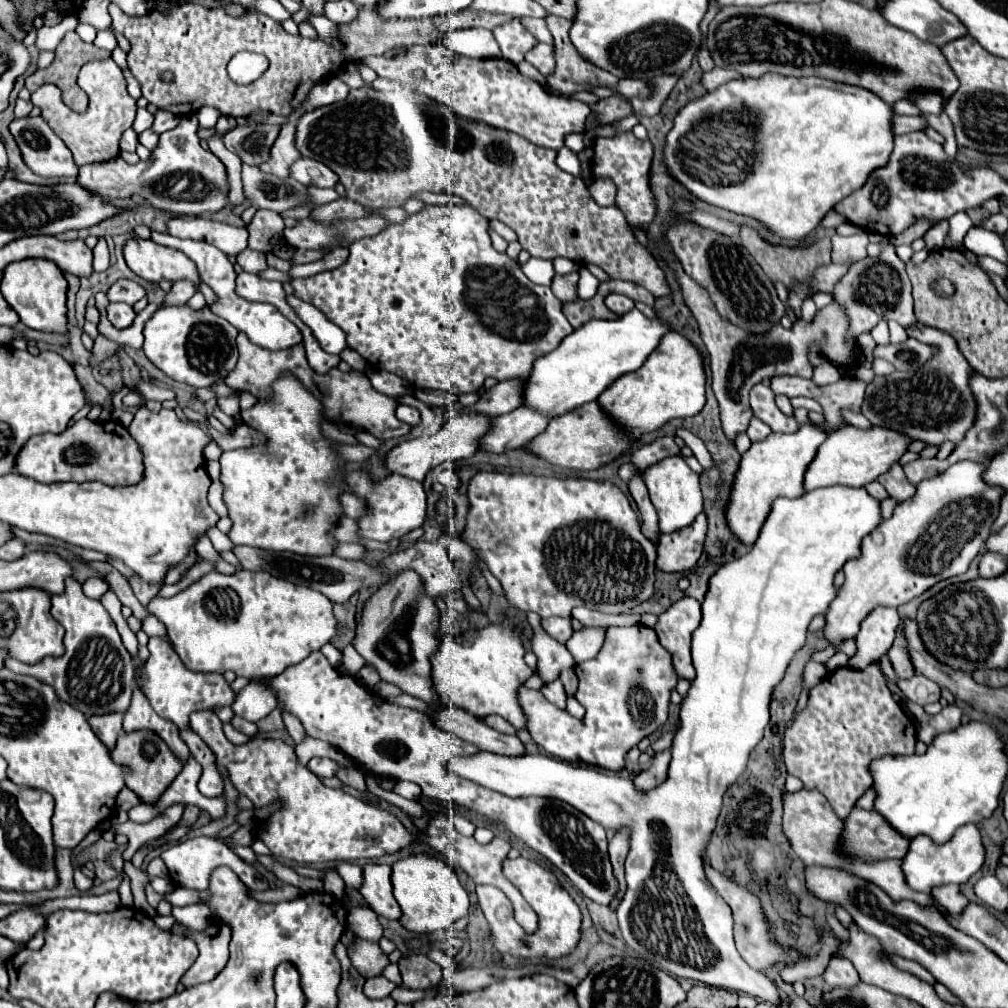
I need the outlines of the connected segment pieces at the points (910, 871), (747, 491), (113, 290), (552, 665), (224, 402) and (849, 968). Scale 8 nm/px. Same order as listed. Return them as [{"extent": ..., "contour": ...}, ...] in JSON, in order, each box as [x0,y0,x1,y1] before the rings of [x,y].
[{"extent":[903,824,985,916],"contour":[[[965,824],[961,828],[955,830],[955,834],[951,836],[951,840],[947,840],[945,844],[929,844],[929,840],[925,840],[925,836],[917,836],[917,840],[911,840],[909,844],[909,850],[903,858],[903,874],[905,874],[905,880],[907,884],[917,890],[917,892],[923,892],[931,898],[933,906],[943,914],[943,916],[951,916],[951,912],[947,912],[933,896],[933,890],[943,886],[943,884],[965,884],[981,866],[983,866],[983,858],[985,858],[985,850],[983,850],[983,844],[981,844],[981,836],[979,836],[979,830],[975,824]]]},{"extent":[725,424,825,546],"contour":[[[805,424],[795,434],[771,434],[761,442],[753,442],[751,448],[741,454],[741,462],[735,472],[729,502],[725,508],[727,528],[739,542],[751,546],[757,540],[757,534],[769,514],[773,500],[781,496],[797,498],[803,494],[803,474],[807,470],[807,464],[815,458],[817,448],[823,444],[823,440],[825,432],[821,428]]]},{"extent":[107,280,145,306],"contour":[[[117,280],[109,290],[107,290],[107,298],[109,302],[125,302],[129,306],[133,306],[137,300],[141,300],[145,296],[145,290],[133,282],[133,280]]]},{"extent":[527,612,573,684],"contour":[[[527,612],[527,620],[531,622],[533,630],[535,630],[535,636],[533,636],[533,652],[537,656],[537,674],[541,676],[541,680],[547,684],[547,682],[553,682],[559,678],[559,672],[563,668],[569,668],[573,666],[573,658],[571,654],[567,652],[567,648],[563,644],[557,644],[557,640],[545,636],[545,632],[541,632],[541,618],[533,612]]]},{"extent":[217,395,241,419],"contour":[[[233,395],[228,397],[223,397],[217,400],[220,408],[225,414],[236,419],[236,416],[240,415],[241,409],[239,405],[239,396]]]},{"extent":[823,954,859,988],"contour":[[[833,954],[827,968],[825,968],[825,972],[823,972],[823,978],[831,988],[833,986],[849,988],[849,986],[857,984],[859,974],[857,974],[857,970],[853,968],[853,964],[849,960],[845,960],[841,954]]]}]

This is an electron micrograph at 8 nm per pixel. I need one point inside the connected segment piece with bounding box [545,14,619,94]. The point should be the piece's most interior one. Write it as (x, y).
(571, 74)

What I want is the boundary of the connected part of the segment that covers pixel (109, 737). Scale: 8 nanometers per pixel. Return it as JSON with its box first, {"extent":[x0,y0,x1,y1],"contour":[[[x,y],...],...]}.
{"extent":[89,712,123,748],"contour":[[[109,712],[109,714],[101,714],[101,716],[91,716],[91,720],[89,720],[93,730],[99,734],[99,738],[109,748],[115,748],[117,736],[121,732],[121,722],[123,722],[121,712]]]}

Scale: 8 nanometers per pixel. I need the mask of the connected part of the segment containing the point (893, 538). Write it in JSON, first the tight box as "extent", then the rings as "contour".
{"extent":[825,460,1001,648],"contour":[[[963,460],[953,464],[945,474],[939,474],[935,478],[923,480],[917,484],[917,492],[913,498],[901,502],[895,506],[893,516],[883,520],[871,534],[867,534],[861,540],[861,554],[857,558],[851,558],[845,566],[845,582],[841,588],[837,588],[837,598],[831,602],[827,614],[825,614],[825,640],[829,646],[839,648],[845,640],[855,638],[859,632],[859,624],[873,612],[877,606],[885,608],[897,608],[919,594],[923,594],[933,584],[963,574],[971,560],[979,554],[981,544],[989,538],[989,528],[999,512],[999,498],[1001,488],[989,488],[981,480],[981,472],[985,470],[985,464],[977,464],[971,460]]]}

